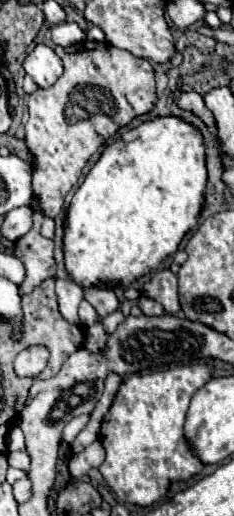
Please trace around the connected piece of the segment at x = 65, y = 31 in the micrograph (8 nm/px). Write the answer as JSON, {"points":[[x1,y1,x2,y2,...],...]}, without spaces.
{"points":[[62,22,50,28,52,30,52,42,58,46,72,46,76,42,86,40,86,32,74,24,74,22]]}

